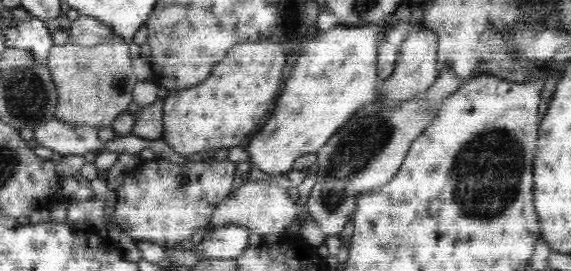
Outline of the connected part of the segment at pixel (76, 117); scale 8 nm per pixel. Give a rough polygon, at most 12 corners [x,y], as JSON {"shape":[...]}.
{"shape":[[53,45],[57,119],[111,126],[133,102],[130,45]]}

